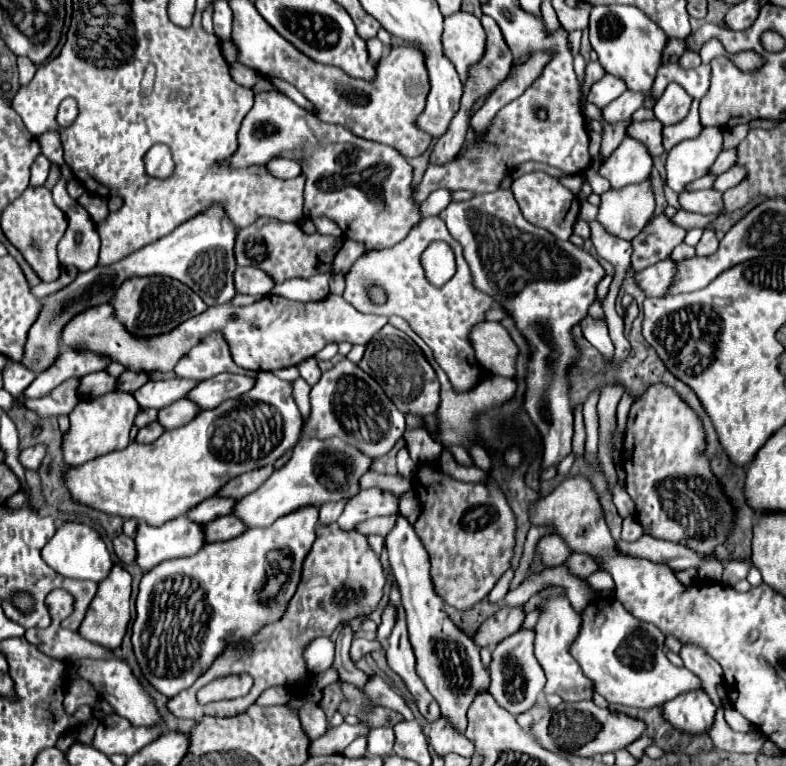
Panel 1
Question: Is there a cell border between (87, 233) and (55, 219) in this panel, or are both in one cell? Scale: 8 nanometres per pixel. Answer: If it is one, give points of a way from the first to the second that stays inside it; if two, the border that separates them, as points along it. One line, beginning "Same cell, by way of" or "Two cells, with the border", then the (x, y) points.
Two cells, with the border (52, 192), (55, 206), (65, 213), (68, 222), (66, 232), (57, 244), (56, 253), (59, 266)

